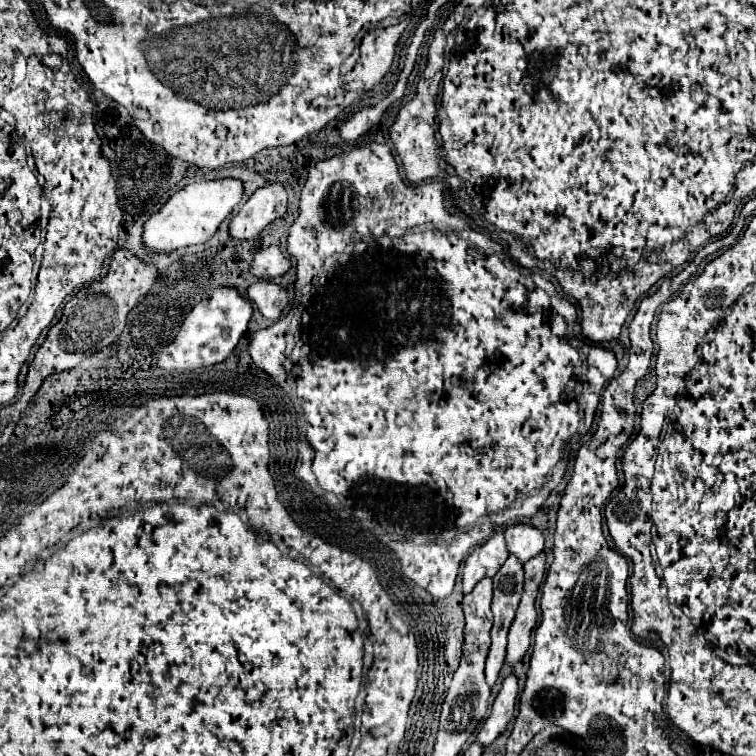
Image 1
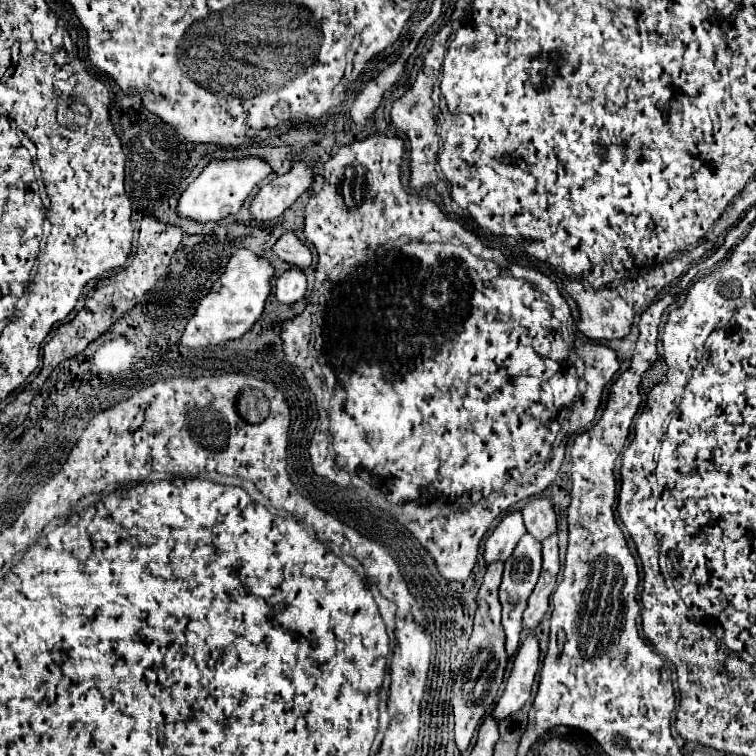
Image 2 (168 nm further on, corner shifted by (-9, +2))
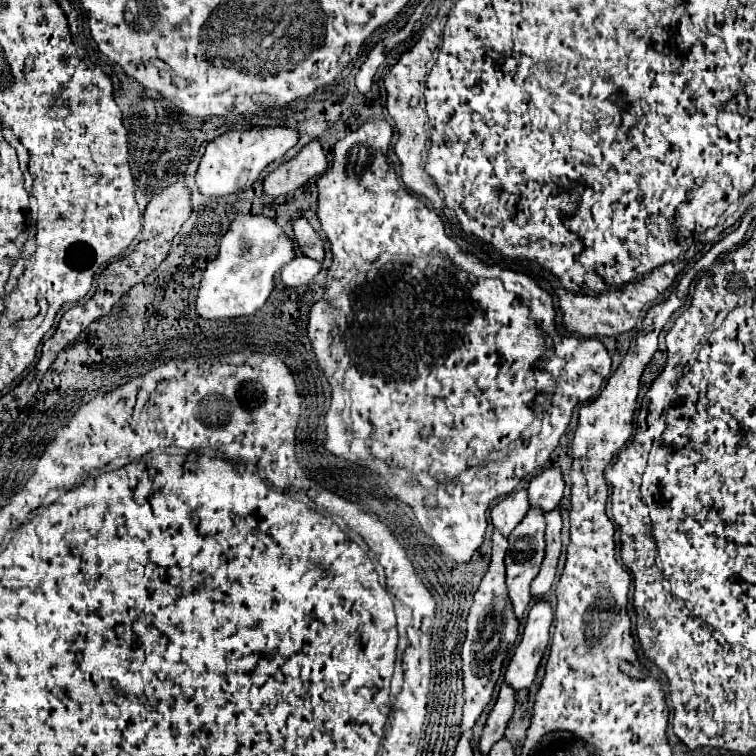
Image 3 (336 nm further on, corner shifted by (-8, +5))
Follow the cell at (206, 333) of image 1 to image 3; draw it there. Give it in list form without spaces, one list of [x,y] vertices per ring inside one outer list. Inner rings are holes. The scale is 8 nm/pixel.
[[[238,212],[220,242],[218,256],[208,262],[202,274],[202,286],[196,310],[202,318],[234,318],[254,314],[274,288],[274,274],[296,256],[294,242],[276,220],[262,214]]]

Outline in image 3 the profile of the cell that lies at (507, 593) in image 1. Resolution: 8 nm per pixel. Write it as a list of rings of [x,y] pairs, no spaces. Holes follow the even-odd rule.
[[[530,506],[524,520],[510,532],[508,536],[508,552],[506,552],[506,584],[510,592],[510,600],[514,604],[516,616],[522,618],[528,602],[530,602],[530,582],[540,570],[540,562],[544,558],[544,514],[540,506]]]

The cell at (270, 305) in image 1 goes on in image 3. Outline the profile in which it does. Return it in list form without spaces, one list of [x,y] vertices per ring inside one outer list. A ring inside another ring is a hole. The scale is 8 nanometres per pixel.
[[[296,256],[292,262],[288,262],[282,268],[282,280],[292,288],[306,286],[320,270],[322,270],[320,262],[308,258],[308,256]]]

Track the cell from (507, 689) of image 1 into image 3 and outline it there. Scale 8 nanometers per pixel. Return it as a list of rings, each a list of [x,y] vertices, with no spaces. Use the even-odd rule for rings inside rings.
[[[536,600],[536,604],[528,612],[526,626],[522,630],[522,640],[506,666],[506,682],[510,682],[514,690],[528,688],[534,682],[540,660],[550,640],[552,620],[552,604],[548,600]]]

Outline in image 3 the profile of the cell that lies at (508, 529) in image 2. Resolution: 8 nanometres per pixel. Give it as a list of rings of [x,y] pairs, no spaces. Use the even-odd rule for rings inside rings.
[[[522,488],[522,490],[516,490],[512,494],[508,494],[504,500],[500,500],[490,516],[492,516],[492,522],[498,530],[502,530],[502,534],[510,534],[514,530],[514,526],[518,526],[518,522],[526,516],[526,510],[530,508],[530,502],[528,502],[528,490]]]

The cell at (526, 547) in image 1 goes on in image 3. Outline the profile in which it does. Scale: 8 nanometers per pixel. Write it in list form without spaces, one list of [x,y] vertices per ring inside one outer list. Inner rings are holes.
[[[548,466],[540,474],[532,476],[528,484],[528,496],[532,506],[542,506],[544,512],[552,510],[564,496],[564,478],[558,466]]]

